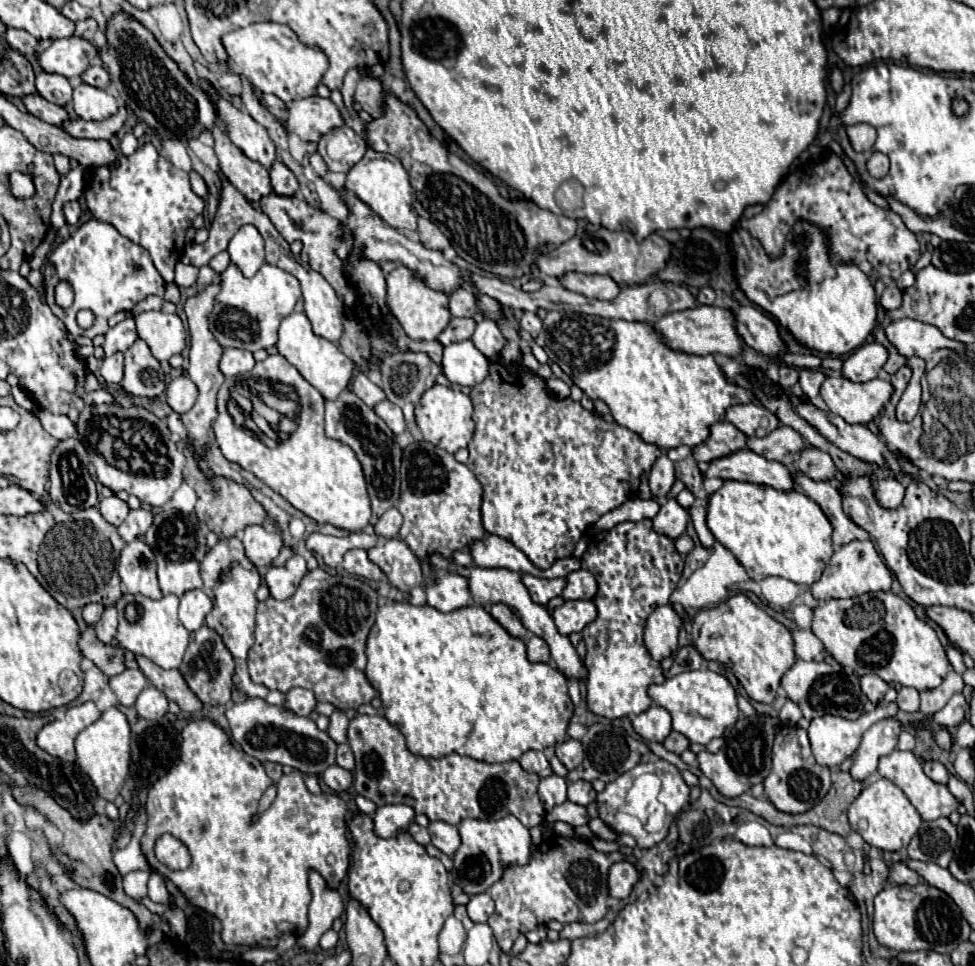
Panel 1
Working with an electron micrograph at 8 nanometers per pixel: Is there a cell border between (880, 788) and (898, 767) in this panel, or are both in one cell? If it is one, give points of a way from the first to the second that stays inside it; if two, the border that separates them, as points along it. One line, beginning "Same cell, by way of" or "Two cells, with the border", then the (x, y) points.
Two cells, with the border (877, 772), (882, 778), (887, 778), (904, 792), (912, 806), (918, 810), (918, 814), (920, 814), (923, 821)

